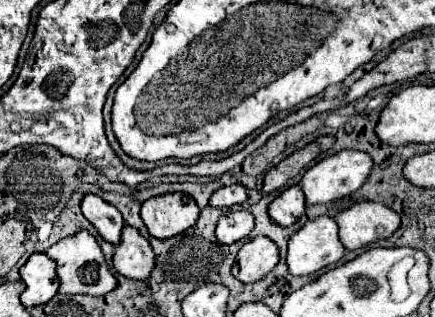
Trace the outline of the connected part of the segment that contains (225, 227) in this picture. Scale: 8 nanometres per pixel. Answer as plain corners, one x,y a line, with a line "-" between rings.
248,209
230,211
228,215
220,217
216,227
216,237
222,243
236,243
254,229
254,215

